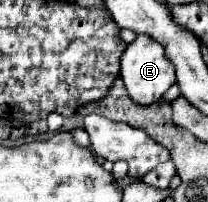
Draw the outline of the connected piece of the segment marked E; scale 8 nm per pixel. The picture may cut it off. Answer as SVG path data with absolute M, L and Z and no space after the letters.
M139 33L133 43L127 45L121 55L121 79L129 91L129 97L137 101L137 105L151 105L163 97L163 93L175 83L175 65L169 61L165 49L153 37Z

